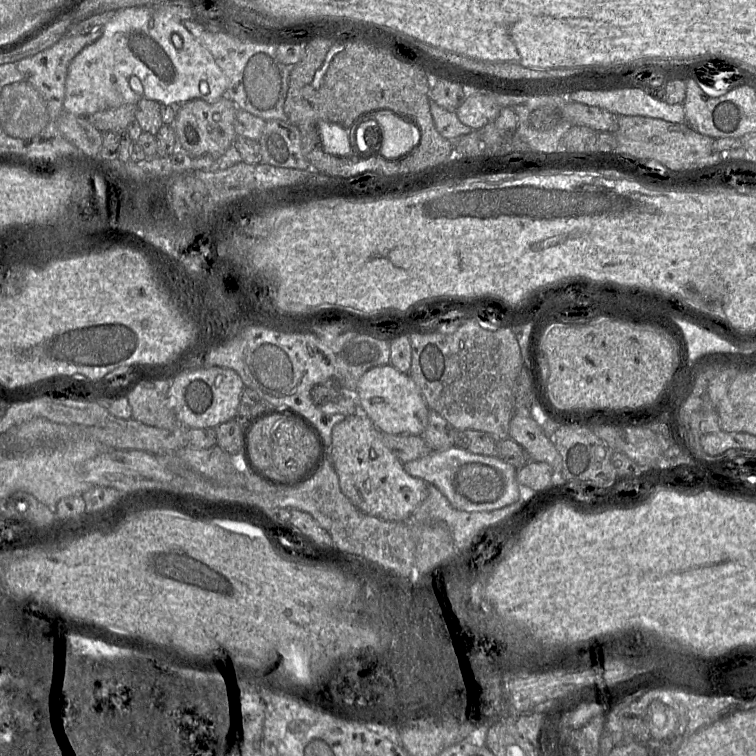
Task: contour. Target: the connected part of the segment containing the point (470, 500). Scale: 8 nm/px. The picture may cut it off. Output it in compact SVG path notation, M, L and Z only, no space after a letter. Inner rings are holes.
M457 446L431 451L422 458L404 463L403 466L409 475L436 486L450 504L461 511L492 511L510 505L520 497L517 469L514 466L498 457L474 454Z

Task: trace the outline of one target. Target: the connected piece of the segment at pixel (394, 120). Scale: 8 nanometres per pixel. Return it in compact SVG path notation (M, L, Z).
M389 110L378 111L372 117L377 122L379 143L370 147L386 160L405 156L419 144L420 129L415 123Z

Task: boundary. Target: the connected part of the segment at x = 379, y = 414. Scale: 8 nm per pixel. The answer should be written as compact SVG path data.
M389 363L372 367L359 379L356 392L365 415L383 434L422 436L429 408L408 373L398 371Z

